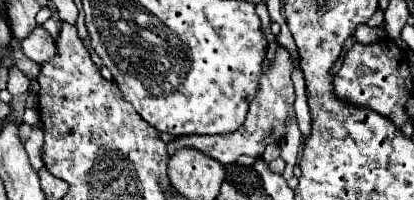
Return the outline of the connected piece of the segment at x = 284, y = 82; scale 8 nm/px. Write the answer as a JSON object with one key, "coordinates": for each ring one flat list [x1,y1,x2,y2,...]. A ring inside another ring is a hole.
{"coordinates":[[279,45,277,47,277,57,269,65,269,71,265,75,261,75,261,89,257,91,257,95,249,103,251,107,249,107,247,119,245,119,245,123,237,131,225,133,225,135,185,135,185,137,173,137,173,141,167,143,167,155,171,157,181,147,193,147,193,149,209,155,211,159,219,161,221,165,235,163,239,155,261,157,269,143,279,143,283,139,283,135,285,135,285,119,287,119,289,111,293,109,293,101,295,101,291,71,293,71,291,55,287,53,287,49,283,49]]}

